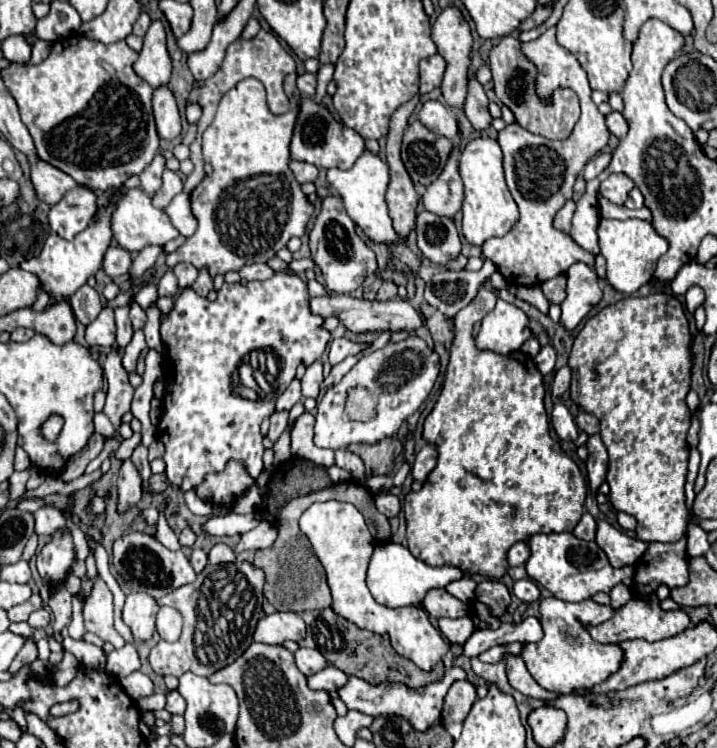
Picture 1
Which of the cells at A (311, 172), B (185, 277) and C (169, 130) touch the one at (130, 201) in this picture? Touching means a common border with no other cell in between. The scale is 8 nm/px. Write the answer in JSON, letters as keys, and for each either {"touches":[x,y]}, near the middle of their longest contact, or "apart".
{"A":"apart","B":"apart","C":"apart"}

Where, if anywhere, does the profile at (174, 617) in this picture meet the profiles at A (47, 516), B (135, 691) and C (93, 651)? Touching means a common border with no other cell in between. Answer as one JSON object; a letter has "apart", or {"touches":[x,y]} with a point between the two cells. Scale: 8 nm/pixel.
{"A":"apart","B":"apart","C":"apart"}

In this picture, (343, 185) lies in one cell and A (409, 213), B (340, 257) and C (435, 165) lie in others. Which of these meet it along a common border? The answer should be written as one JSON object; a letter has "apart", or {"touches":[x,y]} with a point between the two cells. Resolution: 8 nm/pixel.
{"A":{"touches":[387,204]},"B":{"touches":[345,207]},"C":"apart"}

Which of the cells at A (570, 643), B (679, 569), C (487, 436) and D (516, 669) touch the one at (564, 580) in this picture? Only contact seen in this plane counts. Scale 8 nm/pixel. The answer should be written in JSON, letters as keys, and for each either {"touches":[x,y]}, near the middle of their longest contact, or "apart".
{"A":{"touches":[570,601]},"B":{"touches":[635,577]},"C":{"touches":[548,533]},"D":"apart"}

